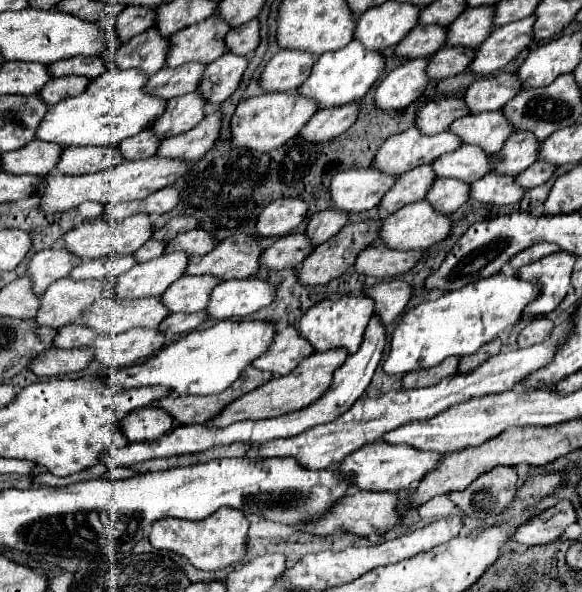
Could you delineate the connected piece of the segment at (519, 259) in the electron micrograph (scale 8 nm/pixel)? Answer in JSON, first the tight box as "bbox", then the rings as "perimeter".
{"bbox":[509,243,561,269],"perimeter":[[[537,243],[537,245],[521,251],[521,255],[515,255],[515,257],[509,261],[509,265],[511,265],[513,269],[519,269],[519,267],[523,267],[523,265],[529,265],[529,263],[533,263],[533,261],[545,257],[545,255],[557,253],[557,251],[561,251],[561,249],[559,249],[559,245],[555,245],[555,243]]]}

